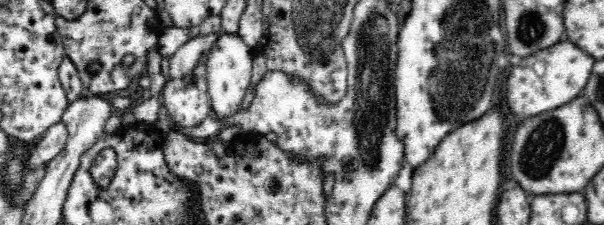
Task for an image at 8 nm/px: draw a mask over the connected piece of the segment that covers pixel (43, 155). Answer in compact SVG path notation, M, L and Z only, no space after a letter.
M62 121L49 126L41 136L41 140L36 142L36 146L30 156L26 159L27 171L46 164L46 161L50 161L51 158L61 153L68 135L68 129Z

